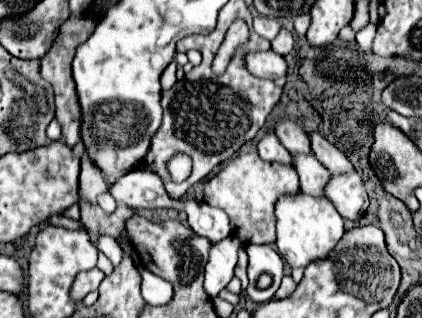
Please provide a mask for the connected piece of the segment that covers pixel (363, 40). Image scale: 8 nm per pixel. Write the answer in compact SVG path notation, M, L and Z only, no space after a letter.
M368 23L367 26L357 32L356 41L365 52L371 51L376 31L377 26Z

